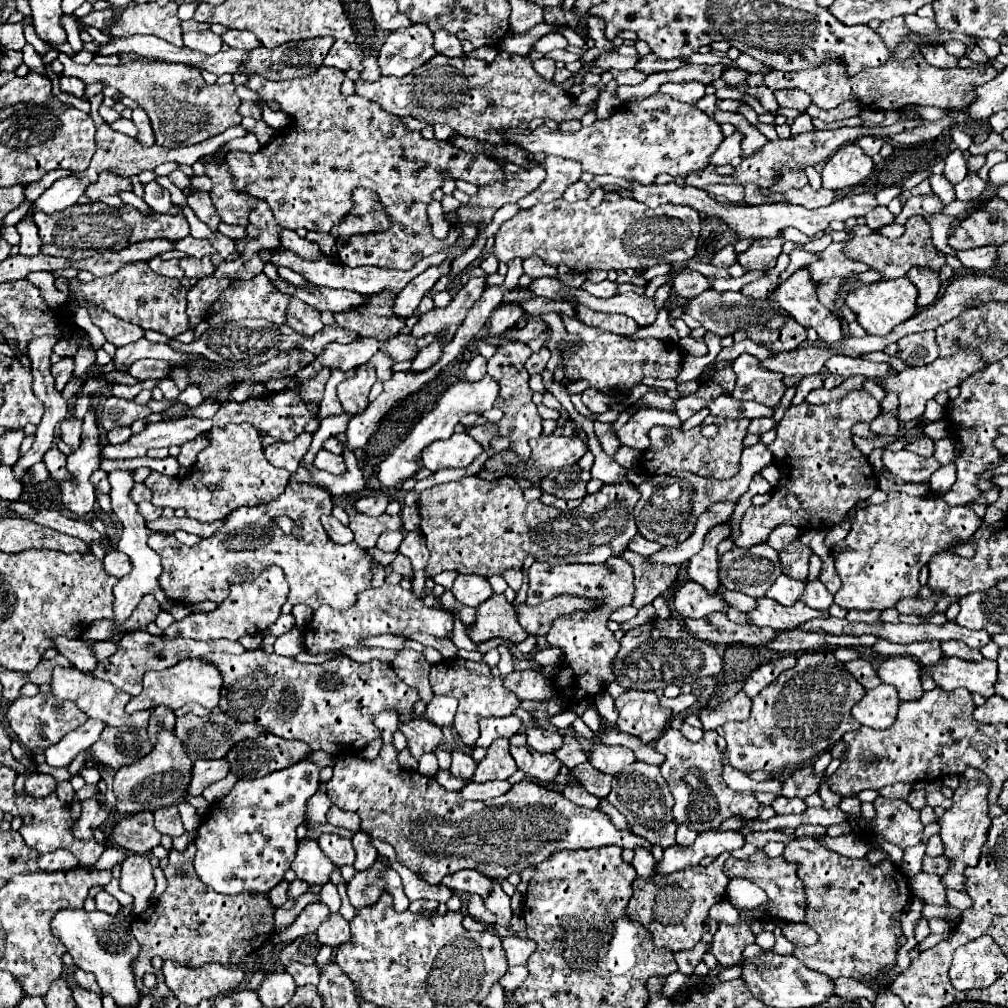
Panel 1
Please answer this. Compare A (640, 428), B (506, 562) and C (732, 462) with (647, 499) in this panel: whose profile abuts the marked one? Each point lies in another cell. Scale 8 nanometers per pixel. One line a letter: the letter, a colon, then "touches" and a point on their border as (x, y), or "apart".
A: apart
B: touches (634, 508)
C: touches (700, 474)

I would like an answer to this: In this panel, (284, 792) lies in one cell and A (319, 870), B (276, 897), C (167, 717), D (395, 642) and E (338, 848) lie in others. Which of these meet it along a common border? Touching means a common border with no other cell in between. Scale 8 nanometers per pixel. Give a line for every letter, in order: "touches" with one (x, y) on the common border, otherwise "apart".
A: touches (295, 854)
B: touches (275, 885)
C: apart
D: apart
E: apart

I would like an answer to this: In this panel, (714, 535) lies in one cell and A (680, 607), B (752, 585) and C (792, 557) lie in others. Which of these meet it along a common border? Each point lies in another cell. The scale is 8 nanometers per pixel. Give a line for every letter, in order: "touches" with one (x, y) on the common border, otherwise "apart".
A: touches (702, 585)
B: touches (718, 571)
C: apart

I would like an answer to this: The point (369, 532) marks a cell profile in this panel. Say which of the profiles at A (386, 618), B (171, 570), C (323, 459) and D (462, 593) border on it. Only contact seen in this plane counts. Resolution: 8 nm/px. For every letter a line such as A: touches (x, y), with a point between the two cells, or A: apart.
A: apart
B: touches (359, 545)
C: apart
D: apart

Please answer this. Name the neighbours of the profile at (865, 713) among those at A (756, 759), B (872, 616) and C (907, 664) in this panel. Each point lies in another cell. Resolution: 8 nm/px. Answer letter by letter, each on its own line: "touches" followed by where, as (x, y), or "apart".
A: touches (853, 706)
B: apart
C: touches (894, 687)

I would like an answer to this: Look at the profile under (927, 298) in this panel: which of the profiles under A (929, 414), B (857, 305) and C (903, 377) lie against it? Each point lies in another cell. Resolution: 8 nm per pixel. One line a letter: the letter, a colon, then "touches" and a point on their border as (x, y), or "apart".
A: apart
B: touches (916, 291)
C: apart

